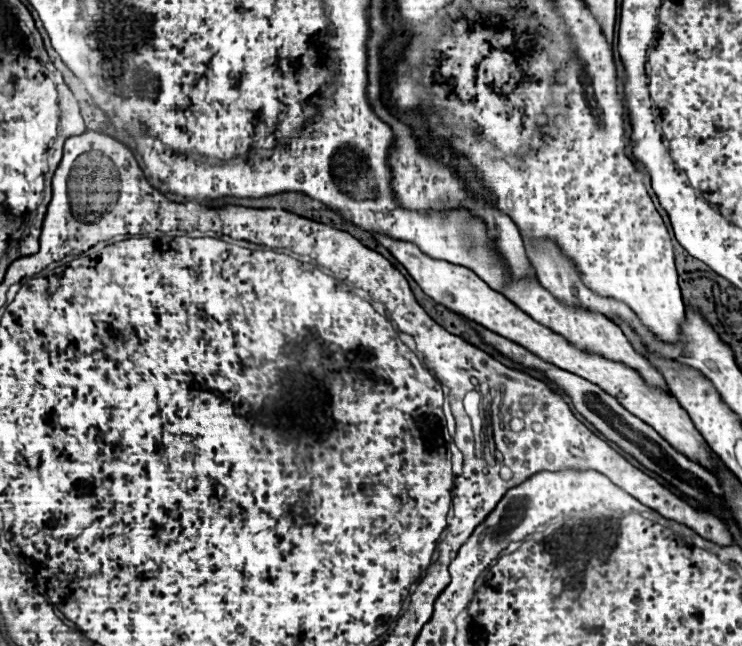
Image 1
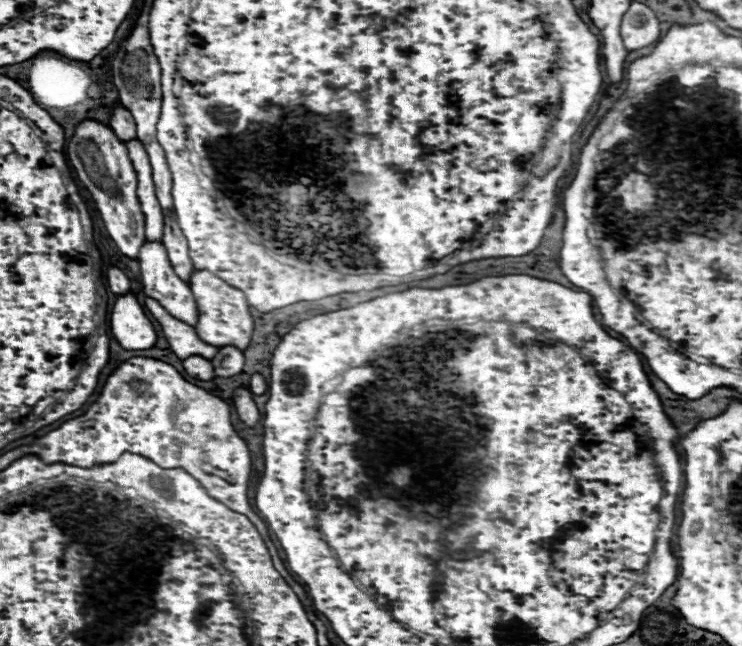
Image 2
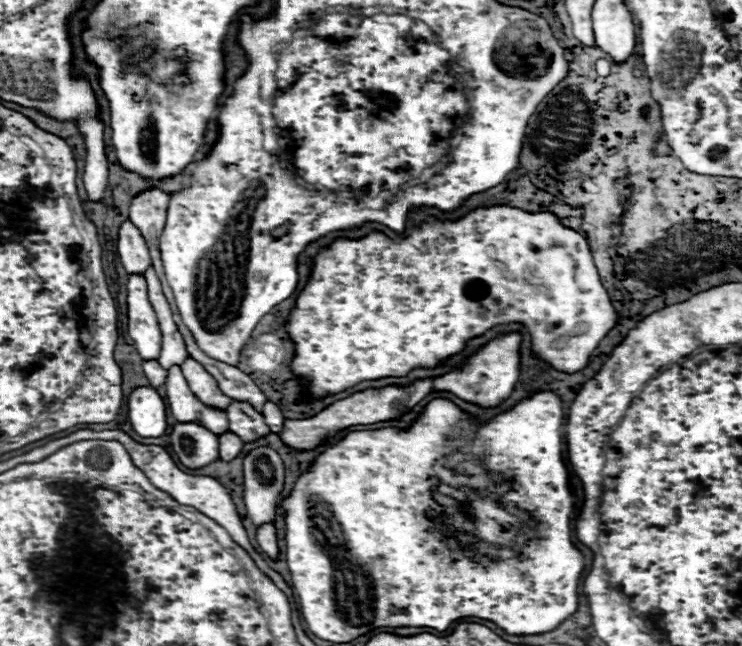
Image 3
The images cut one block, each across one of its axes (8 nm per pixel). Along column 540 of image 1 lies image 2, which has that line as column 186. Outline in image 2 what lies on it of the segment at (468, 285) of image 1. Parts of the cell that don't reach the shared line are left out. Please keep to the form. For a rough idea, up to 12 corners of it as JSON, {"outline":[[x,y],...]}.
{"outline":[[156,300],[144,306],[162,326],[180,360],[202,356],[212,360],[218,348],[204,344],[194,328],[168,316]]}

